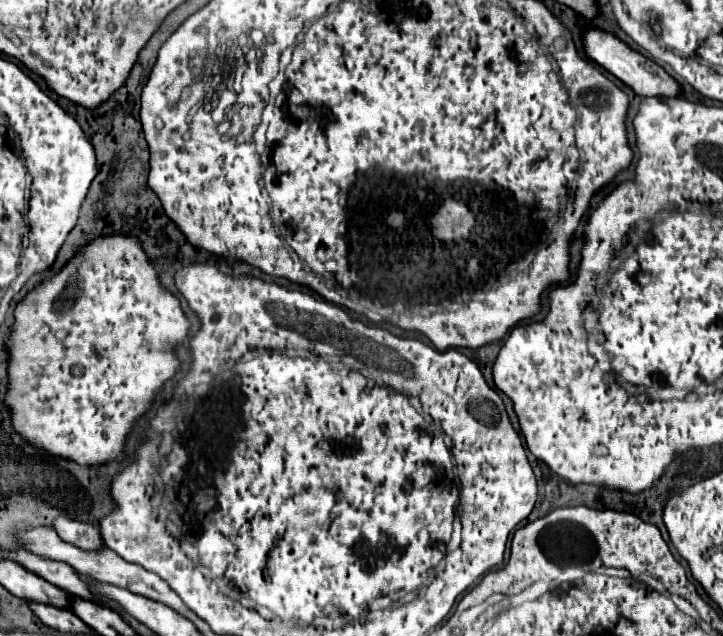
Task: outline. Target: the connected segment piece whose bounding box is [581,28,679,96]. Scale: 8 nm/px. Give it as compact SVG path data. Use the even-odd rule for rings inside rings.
M585 28L581 34L581 42L585 48L585 54L603 66L607 72L611 72L615 78L619 78L623 84L627 84L637 96L677 96L679 84L653 60L645 58L643 54L631 50L627 44L623 44L617 36L611 32L605 32L601 28Z

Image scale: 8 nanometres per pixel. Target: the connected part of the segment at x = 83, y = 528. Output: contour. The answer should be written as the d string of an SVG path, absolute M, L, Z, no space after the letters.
M57 516L53 520L53 528L57 530L57 534L71 542L77 544L83 550L97 550L101 548L101 534L97 530L93 530L91 524L83 524L83 522L73 522L67 516Z

